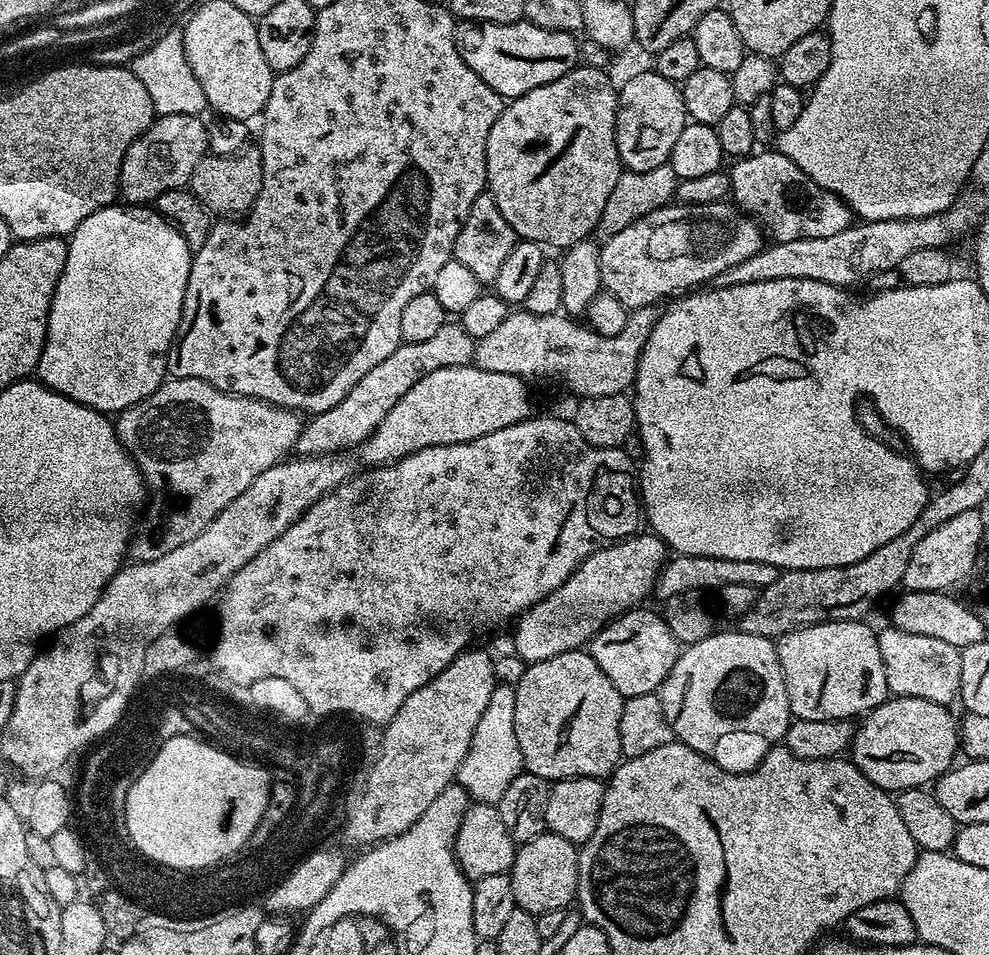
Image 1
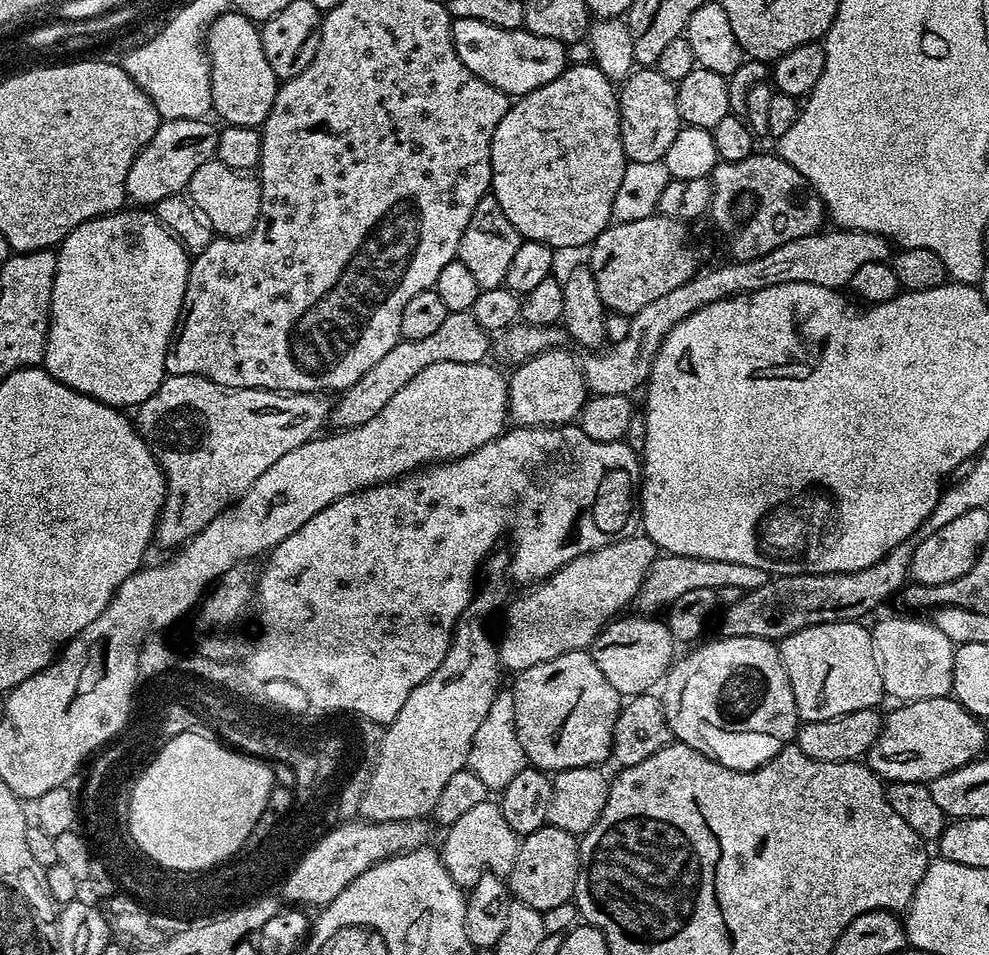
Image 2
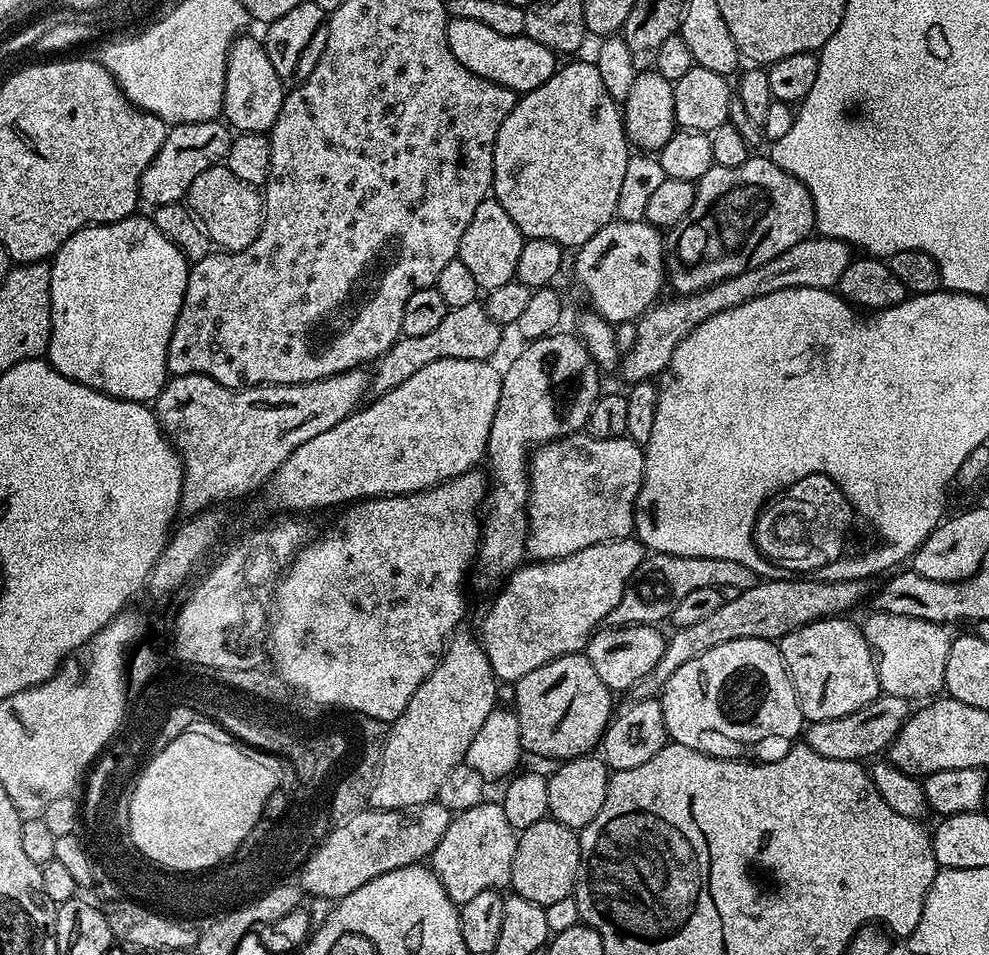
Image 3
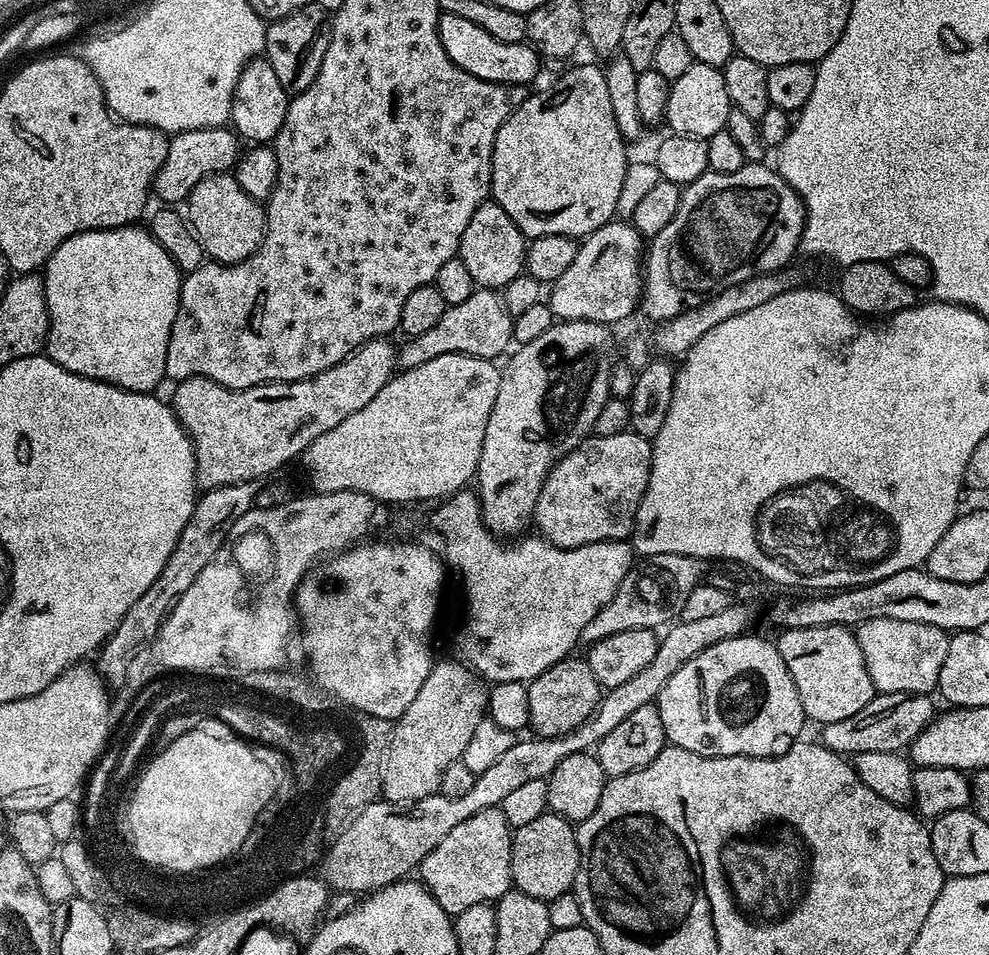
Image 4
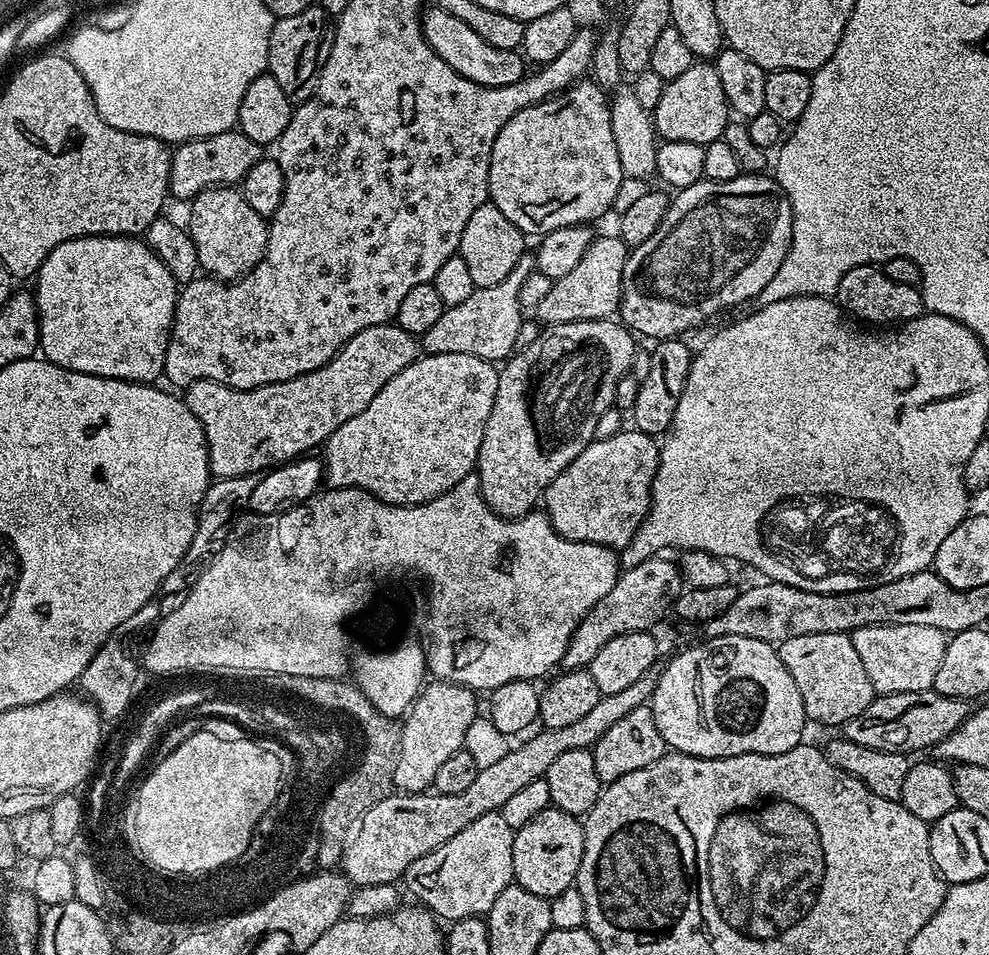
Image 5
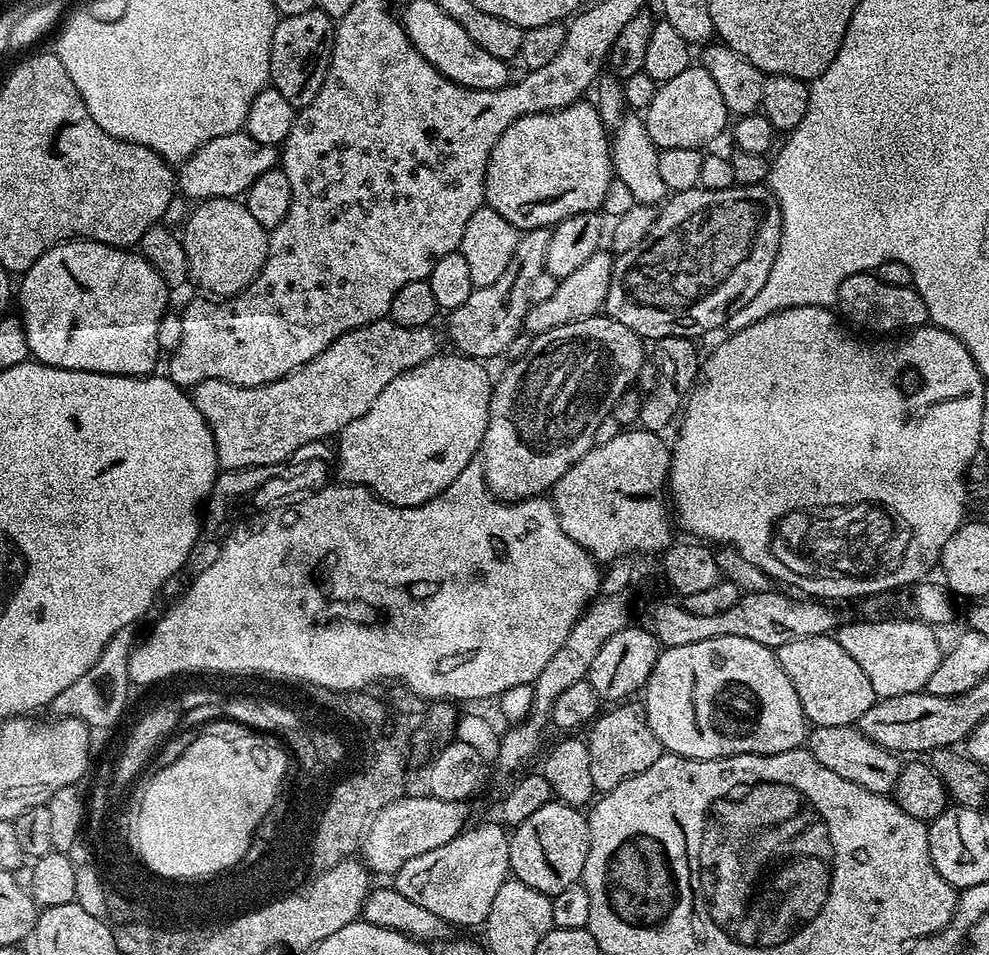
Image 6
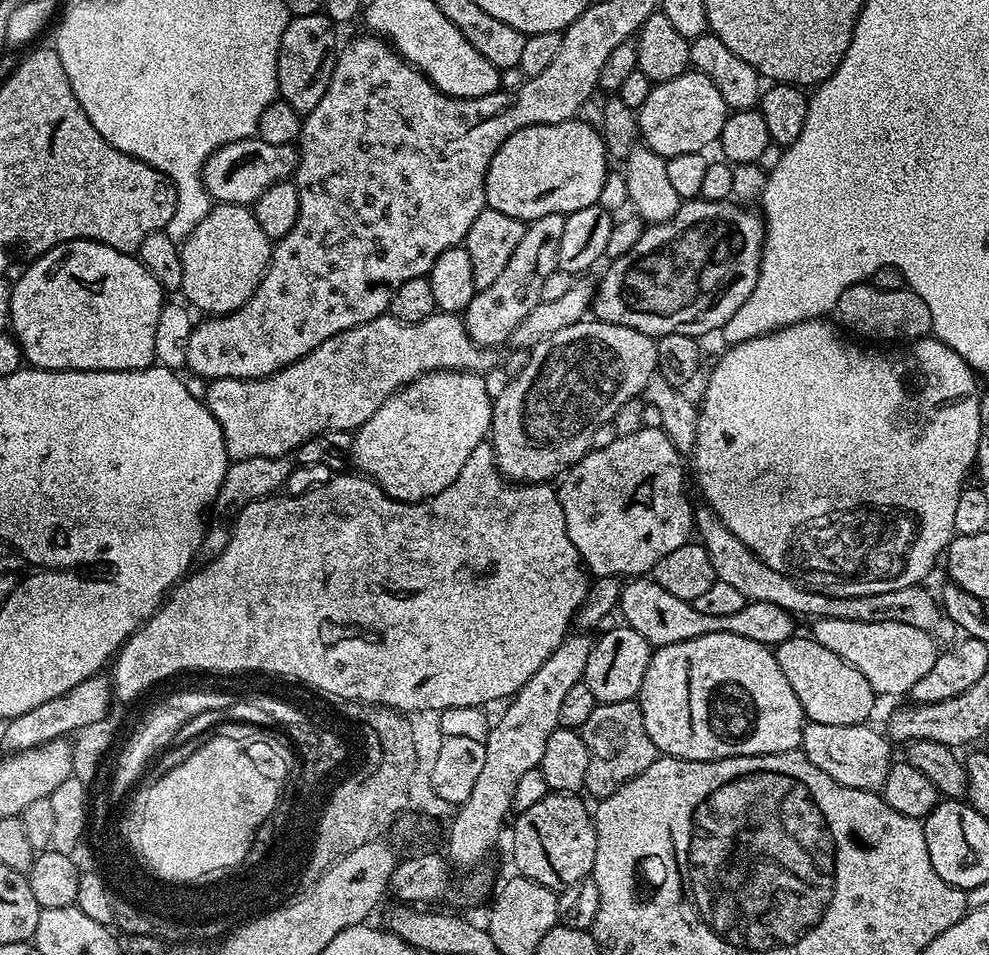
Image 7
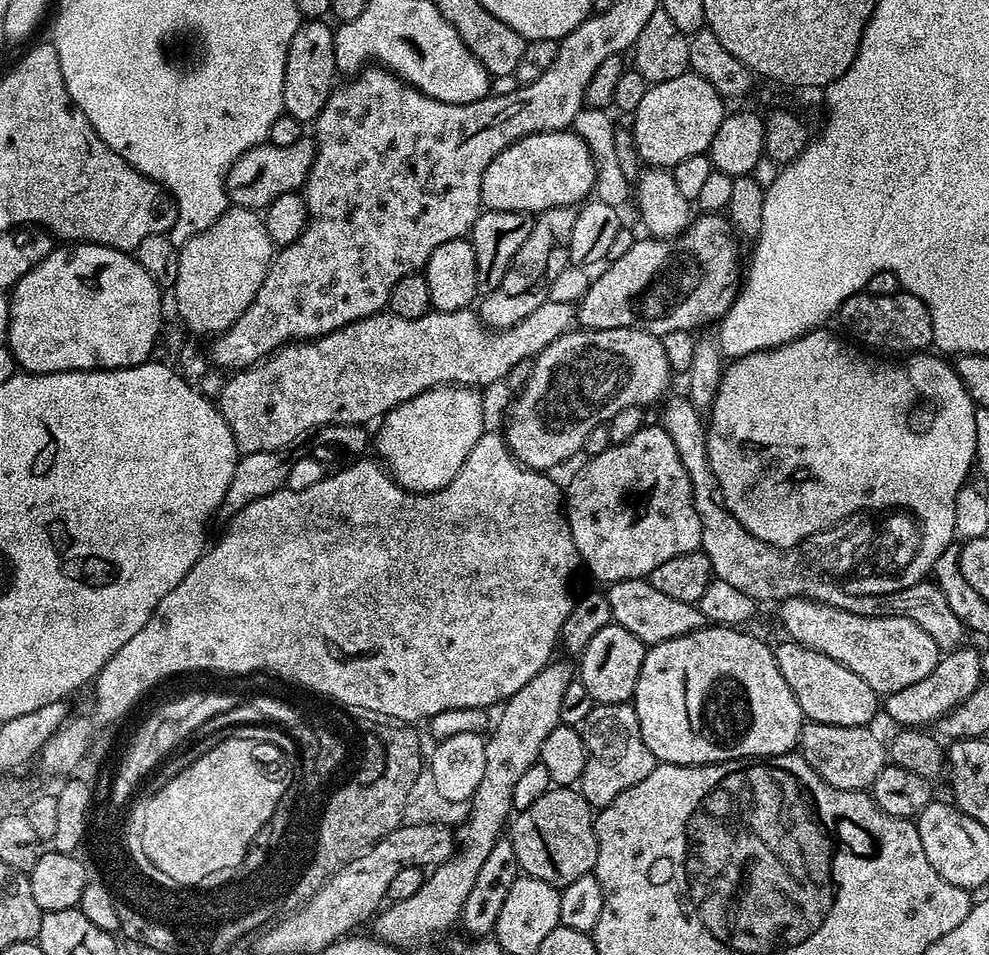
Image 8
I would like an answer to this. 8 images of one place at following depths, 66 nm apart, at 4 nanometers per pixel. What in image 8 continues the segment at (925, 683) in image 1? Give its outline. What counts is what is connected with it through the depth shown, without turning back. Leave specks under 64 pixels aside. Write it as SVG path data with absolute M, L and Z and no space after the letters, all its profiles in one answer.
M802 596L781 600L778 608L780 624L788 631L787 639L805 644L810 650L818 650L826 654L826 658L834 658L834 662L842 662L842 666L854 670L854 674L878 694L897 692L913 682L922 682L922 678L938 666L942 655L934 638L930 638L922 626L910 622L910 618L862 618L862 614L850 614L822 602L805 600Z

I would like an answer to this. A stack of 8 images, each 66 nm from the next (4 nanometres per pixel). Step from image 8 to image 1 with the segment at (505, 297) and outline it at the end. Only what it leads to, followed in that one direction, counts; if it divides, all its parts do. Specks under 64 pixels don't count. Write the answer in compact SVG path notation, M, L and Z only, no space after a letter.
M458 322L444 324L442 330L438 330L427 342L401 342L394 354L378 362L378 366L374 366L374 370L370 370L370 374L366 374L366 378L362 378L362 382L358 382L358 386L354 386L354 390L338 402L338 406L315 413L309 419L312 421L301 427L295 451L301 456L334 456L347 453L347 448L359 449L360 443L374 434L382 418L394 410L394 402L398 402L398 398L402 398L414 382L426 378L426 374L434 374L434 370L469 366L475 354L476 341Z

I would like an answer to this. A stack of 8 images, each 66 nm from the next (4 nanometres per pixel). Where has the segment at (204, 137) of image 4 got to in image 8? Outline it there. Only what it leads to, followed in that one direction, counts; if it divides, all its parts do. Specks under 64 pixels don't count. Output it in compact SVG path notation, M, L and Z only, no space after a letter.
M302 138L290 146L274 146L265 142L246 150L246 154L230 166L224 179L229 201L237 208L263 210L274 202L274 198L282 198L282 194L300 192L308 180L315 153L316 141L312 138Z

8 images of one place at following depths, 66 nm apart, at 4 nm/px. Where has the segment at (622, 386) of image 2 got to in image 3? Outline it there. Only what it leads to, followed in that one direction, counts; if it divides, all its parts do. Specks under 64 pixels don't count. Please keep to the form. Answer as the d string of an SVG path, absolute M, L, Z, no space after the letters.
M813 234L807 240L790 246L790 250L778 254L778 258L770 258L770 262L762 262L762 266L747 268L742 274L734 274L732 278L710 286L705 292L692 292L689 296L677 295L672 298L676 300L665 299L663 302L657 302L636 324L636 341L629 352L623 353L619 363L619 375L624 375L629 382L652 380L659 372L661 375L667 369L678 342L682 342L682 338L686 338L686 334L693 332L699 324L706 322L706 318L727 308L742 306L742 302L762 298L762 294L774 294L774 290L835 289L853 259L853 249L843 240Z

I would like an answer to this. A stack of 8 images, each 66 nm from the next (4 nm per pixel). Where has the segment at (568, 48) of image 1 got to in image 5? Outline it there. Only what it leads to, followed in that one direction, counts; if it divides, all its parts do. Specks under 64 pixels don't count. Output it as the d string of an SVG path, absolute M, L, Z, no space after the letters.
M439 6L430 8L422 18L424 37L430 42L434 54L438 54L446 66L462 74L462 78L470 78L470 82L478 82L482 86L510 86L510 82L518 82L525 76L526 60L519 51L498 50L498 46L490 46L490 42L478 38L478 34L474 34L466 22L454 18L454 14L446 14L446 10Z

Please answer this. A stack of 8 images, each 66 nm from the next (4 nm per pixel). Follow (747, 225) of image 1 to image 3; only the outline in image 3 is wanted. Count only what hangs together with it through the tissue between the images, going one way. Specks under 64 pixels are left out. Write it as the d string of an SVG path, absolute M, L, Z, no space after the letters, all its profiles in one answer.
M611 220L590 242L580 245L576 256L576 280L582 291L588 295L591 307L599 316L608 320L613 326L631 320L639 321L640 317L661 299L660 291L666 288L666 248L661 229L648 223L647 220L624 221Z

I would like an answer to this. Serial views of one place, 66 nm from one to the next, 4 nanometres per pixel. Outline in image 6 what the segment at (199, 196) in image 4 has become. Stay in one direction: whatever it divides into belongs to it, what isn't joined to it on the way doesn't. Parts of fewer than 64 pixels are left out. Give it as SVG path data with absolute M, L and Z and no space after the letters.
M230 196L202 200L193 208L196 209L189 214L188 221L184 224L184 232L182 231L189 277L193 281L197 280L208 291L205 293L213 297L227 298L238 295L241 290L250 286L250 282L254 282L266 262L269 229L258 226L258 221L251 216L250 210L246 210L244 203Z

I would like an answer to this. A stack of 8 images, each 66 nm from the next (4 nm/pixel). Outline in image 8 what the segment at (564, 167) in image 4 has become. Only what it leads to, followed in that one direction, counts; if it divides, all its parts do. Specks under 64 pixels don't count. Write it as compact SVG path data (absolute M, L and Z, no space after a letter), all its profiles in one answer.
M573 130L563 132L539 132L523 136L514 141L490 166L486 166L486 174L482 174L482 190L480 203L489 212L506 210L507 212L527 212L539 214L551 208L567 208L587 201L593 195L596 166L591 150L586 142Z

